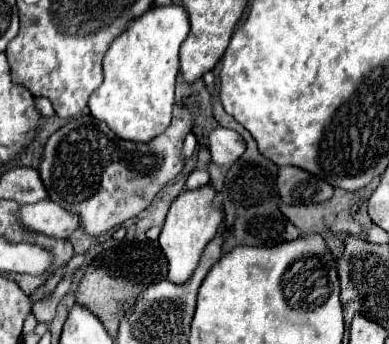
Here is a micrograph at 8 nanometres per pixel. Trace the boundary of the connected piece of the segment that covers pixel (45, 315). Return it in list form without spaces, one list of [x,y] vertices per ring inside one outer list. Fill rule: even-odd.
[[[73,277],[63,279],[63,281],[57,285],[57,289],[55,289],[47,299],[41,299],[41,301],[37,301],[37,303],[33,305],[33,315],[37,317],[39,323],[47,323],[47,325],[49,325],[49,323],[53,321],[57,303],[59,303],[61,297],[69,291],[69,287],[71,287],[71,279],[73,279]]]

